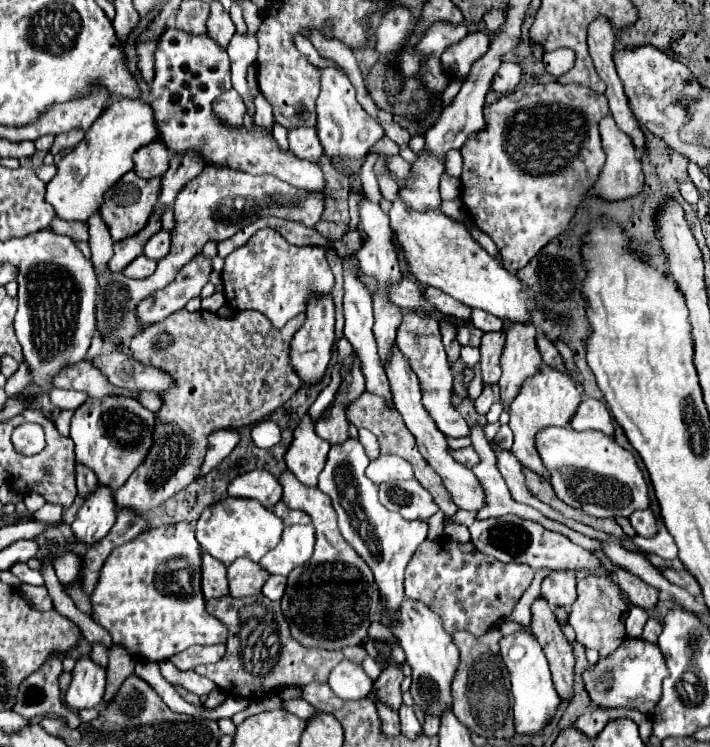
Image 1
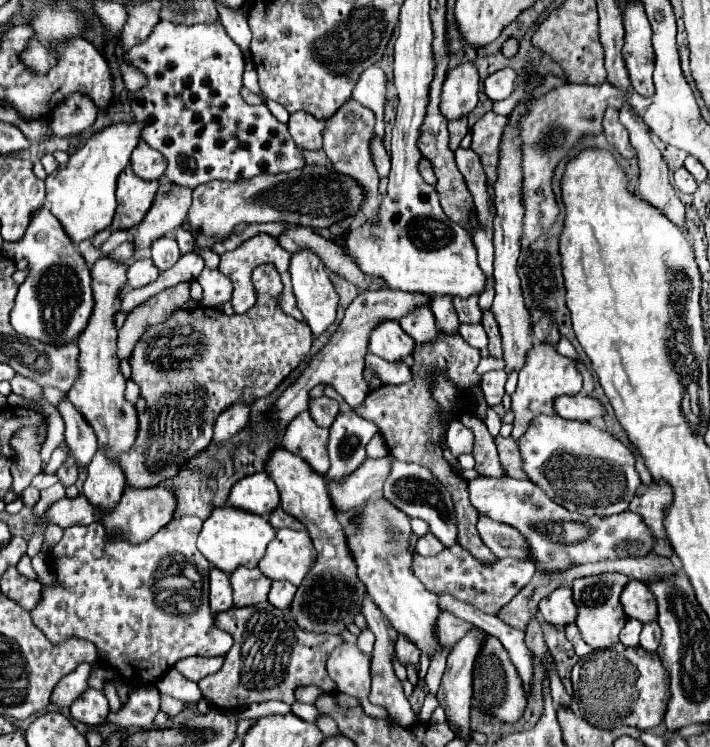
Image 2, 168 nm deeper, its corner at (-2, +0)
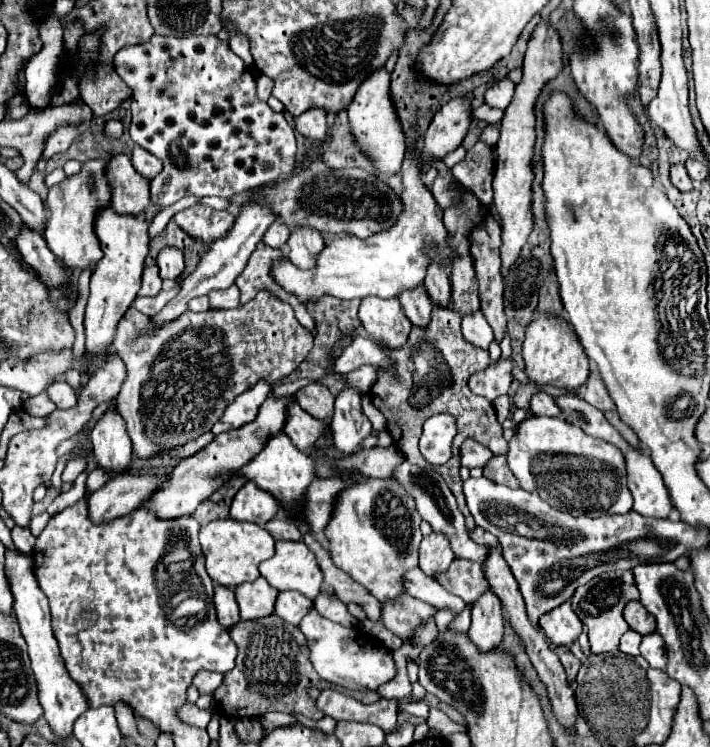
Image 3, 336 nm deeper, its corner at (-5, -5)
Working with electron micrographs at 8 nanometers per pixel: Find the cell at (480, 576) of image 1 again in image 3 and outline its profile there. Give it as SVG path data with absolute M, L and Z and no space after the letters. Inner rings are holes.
M455 559L451 567L435 577L449 593L461 597L465 603L477 601L477 597L489 587L485 581L481 565L475 561L465 561L465 559Z

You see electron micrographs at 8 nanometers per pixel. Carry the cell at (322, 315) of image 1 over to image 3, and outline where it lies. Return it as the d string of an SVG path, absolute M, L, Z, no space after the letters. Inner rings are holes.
M295 227L287 241L289 259L299 269L311 269L315 265L315 257L325 247L323 235L313 227Z

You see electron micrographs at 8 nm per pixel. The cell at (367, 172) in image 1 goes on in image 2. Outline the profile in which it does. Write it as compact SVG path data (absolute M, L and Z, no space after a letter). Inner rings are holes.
M368 68L366 72L362 72L362 78L358 78L358 86L354 86L352 98L356 102L366 104L374 114L376 114L376 122L374 132L380 138L385 135L384 108L386 105L386 76L382 72L382 68Z

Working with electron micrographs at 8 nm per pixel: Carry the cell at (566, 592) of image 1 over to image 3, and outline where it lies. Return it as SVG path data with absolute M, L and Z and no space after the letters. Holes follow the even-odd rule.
M569 601L559 605L557 609L545 613L539 619L539 627L543 629L543 633L547 635L547 639L553 645L565 645L565 647L575 643L581 633L581 621L575 615L575 611L571 609Z

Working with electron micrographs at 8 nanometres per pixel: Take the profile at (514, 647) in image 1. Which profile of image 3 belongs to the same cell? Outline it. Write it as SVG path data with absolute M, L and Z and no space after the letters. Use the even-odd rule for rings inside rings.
M419 567L405 573L405 589L411 597L427 601L429 605L433 605L437 609L443 609L443 611L461 613L463 607L465 607L465 601L461 601L461 597L445 591L445 587L441 587L435 579L421 573Z

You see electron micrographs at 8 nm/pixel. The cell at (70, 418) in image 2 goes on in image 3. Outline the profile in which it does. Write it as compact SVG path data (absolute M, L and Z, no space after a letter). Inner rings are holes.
M65 379L55 381L55 383L47 389L47 393L49 393L49 397L55 401L55 405L57 405L59 409L67 409L67 407L73 407L73 405L77 403L77 395L75 395L75 391L67 385Z

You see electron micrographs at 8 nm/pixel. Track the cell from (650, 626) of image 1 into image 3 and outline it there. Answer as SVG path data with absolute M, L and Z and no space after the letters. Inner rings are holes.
M651 633L651 635L645 635L645 637L643 637L641 655L647 659L647 663L649 663L653 669L665 671L667 653L665 653L665 641L661 639L659 633Z

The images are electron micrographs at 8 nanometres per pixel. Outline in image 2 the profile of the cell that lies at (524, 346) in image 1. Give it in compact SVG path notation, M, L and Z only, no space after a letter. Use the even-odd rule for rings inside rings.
M524 102L518 104L514 108L514 112L510 114L510 126L504 132L504 140L500 146L500 166L498 166L498 180L494 184L494 192L496 192L496 216L494 216L494 250L496 250L496 260L494 260L494 304L492 304L492 314L500 326L500 334L502 334L502 350L504 350L504 362L506 362L506 374L510 374L512 370L520 370L530 348L534 346L532 340L532 316L530 310L524 304L524 296L522 296L522 288L520 288L520 280L516 274L516 260L520 254L520 232L522 232L522 216L524 216L524 206L522 206L522 168L520 168L520 140L518 140L518 132L514 128L516 120L524 114Z

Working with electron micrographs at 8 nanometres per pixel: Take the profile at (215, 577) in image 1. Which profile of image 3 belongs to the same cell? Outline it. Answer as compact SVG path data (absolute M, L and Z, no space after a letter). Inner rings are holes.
M215 587L215 611L217 611L217 621L221 627L231 629L237 621L241 621L239 617L239 607L235 601L235 593L229 587Z

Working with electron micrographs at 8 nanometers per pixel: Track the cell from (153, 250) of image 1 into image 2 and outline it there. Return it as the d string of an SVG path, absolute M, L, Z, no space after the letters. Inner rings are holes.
M164 236L164 238L158 238L154 244L152 244L152 262L160 268L160 270L168 270L172 268L178 258L180 258L180 250L178 250L178 242L172 238L172 236Z

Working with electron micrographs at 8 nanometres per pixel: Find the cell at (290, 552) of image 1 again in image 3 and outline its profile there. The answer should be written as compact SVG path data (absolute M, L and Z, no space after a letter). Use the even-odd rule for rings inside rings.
M277 541L275 555L259 565L261 575L279 591L299 591L315 599L323 587L323 573L303 541Z

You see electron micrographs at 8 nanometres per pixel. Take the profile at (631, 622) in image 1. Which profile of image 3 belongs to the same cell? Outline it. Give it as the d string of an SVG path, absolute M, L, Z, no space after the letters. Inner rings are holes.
M627 631L623 637L621 637L621 645L619 649L623 653L629 653L629 655L639 655L639 645L641 645L641 635L635 633L635 631Z

